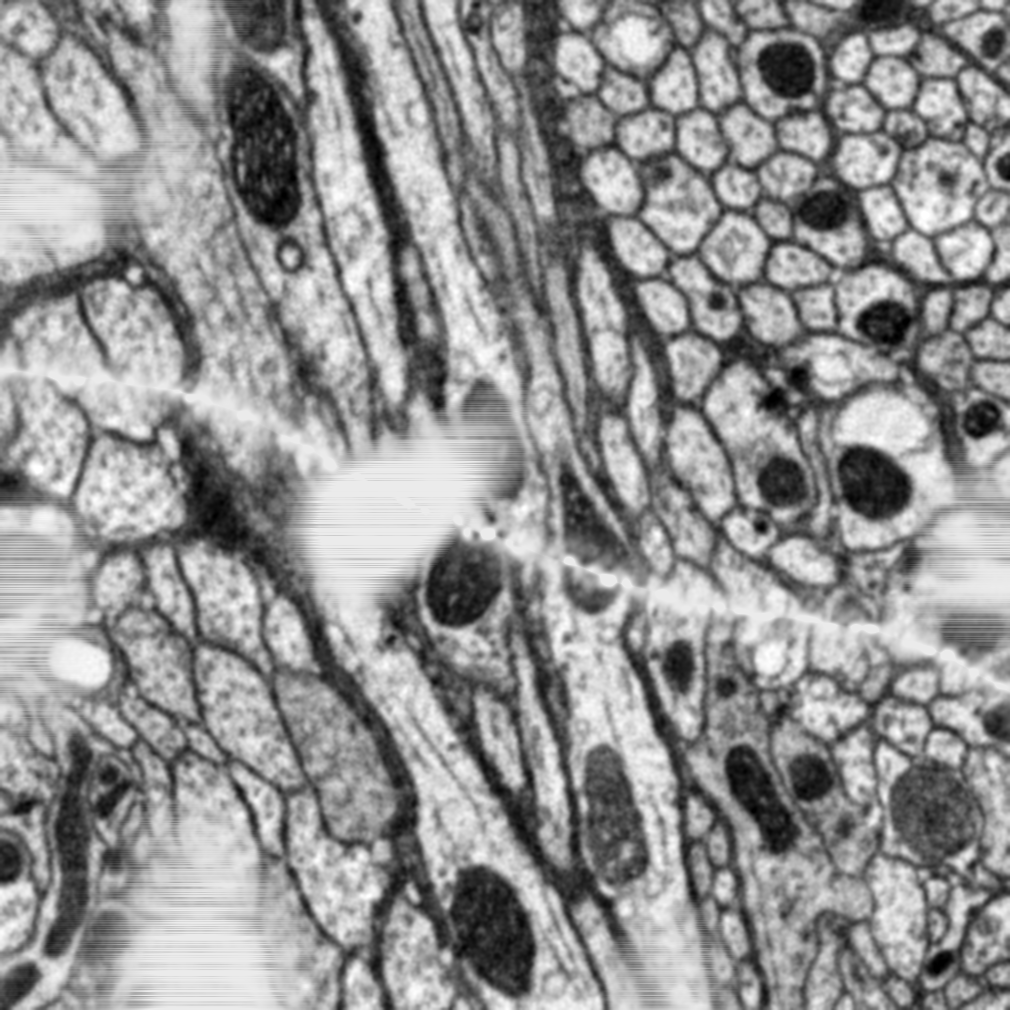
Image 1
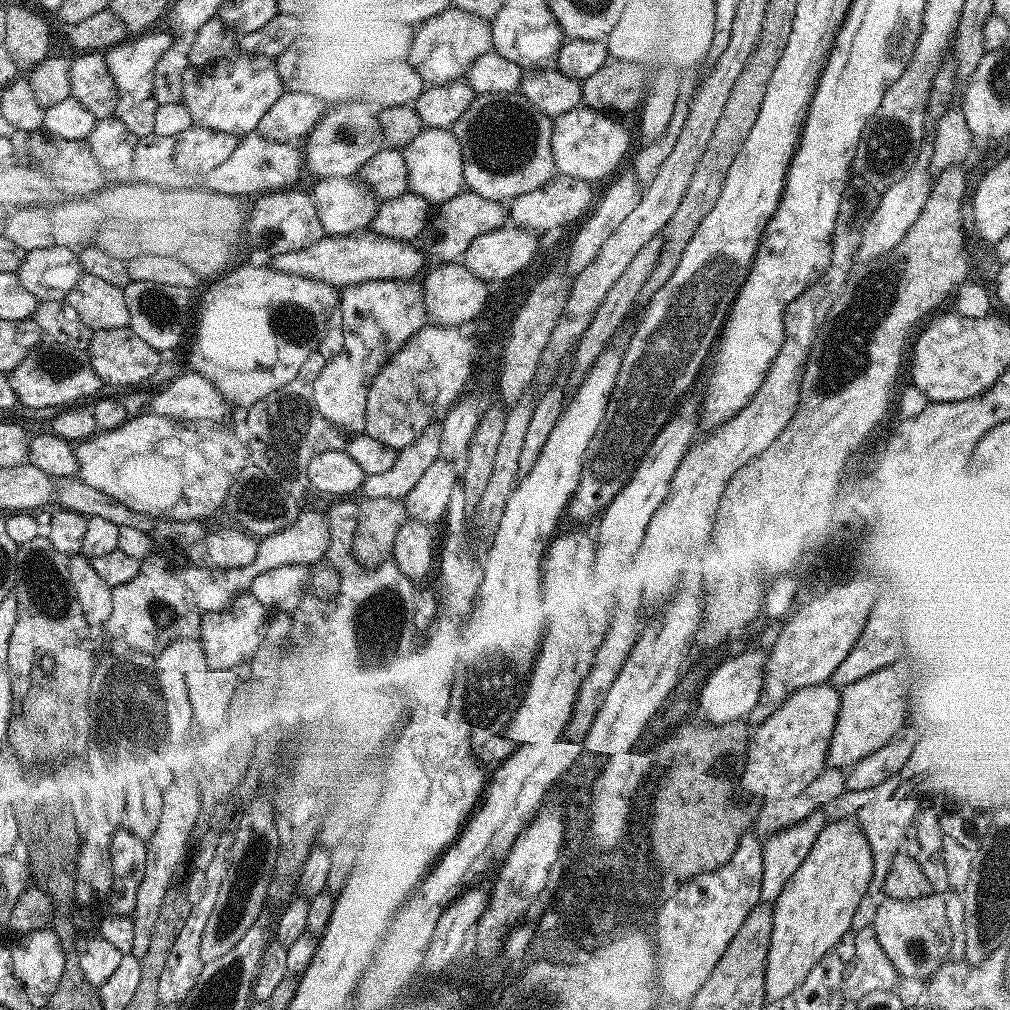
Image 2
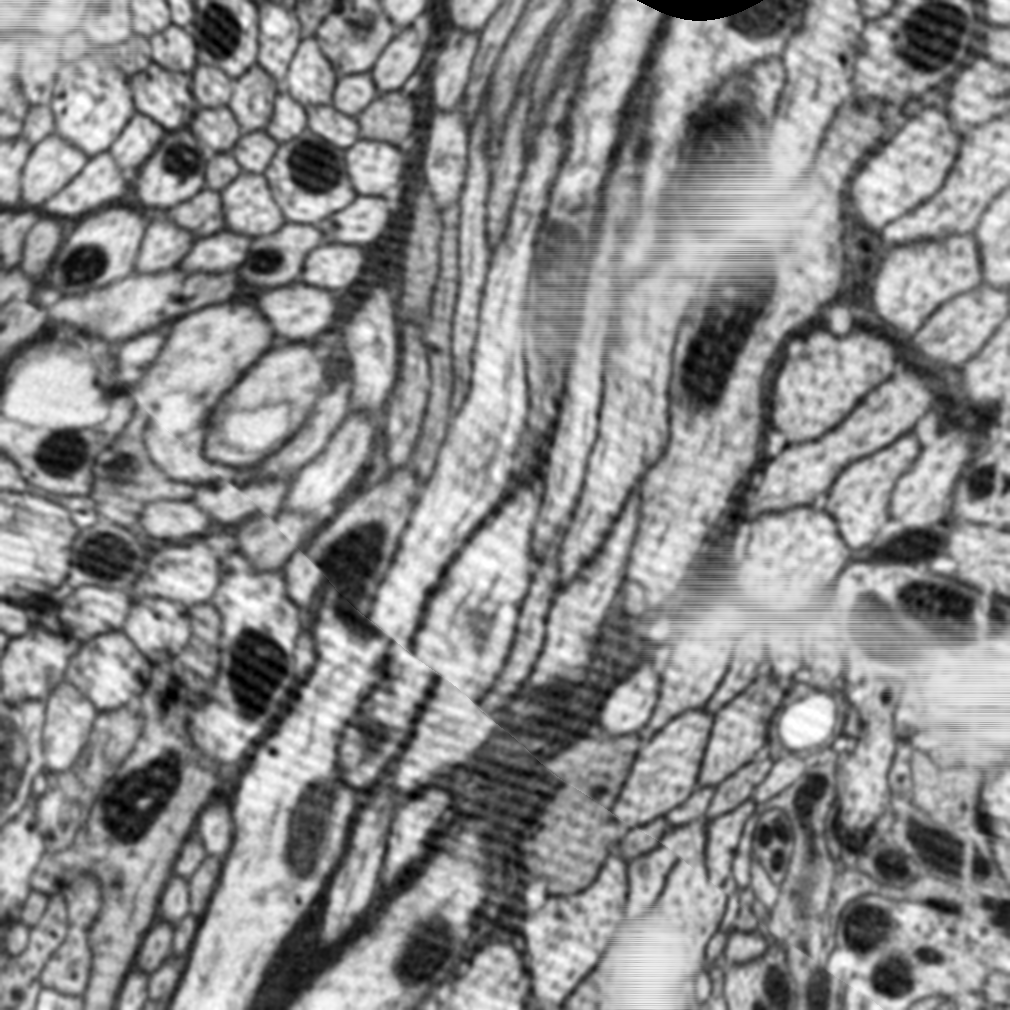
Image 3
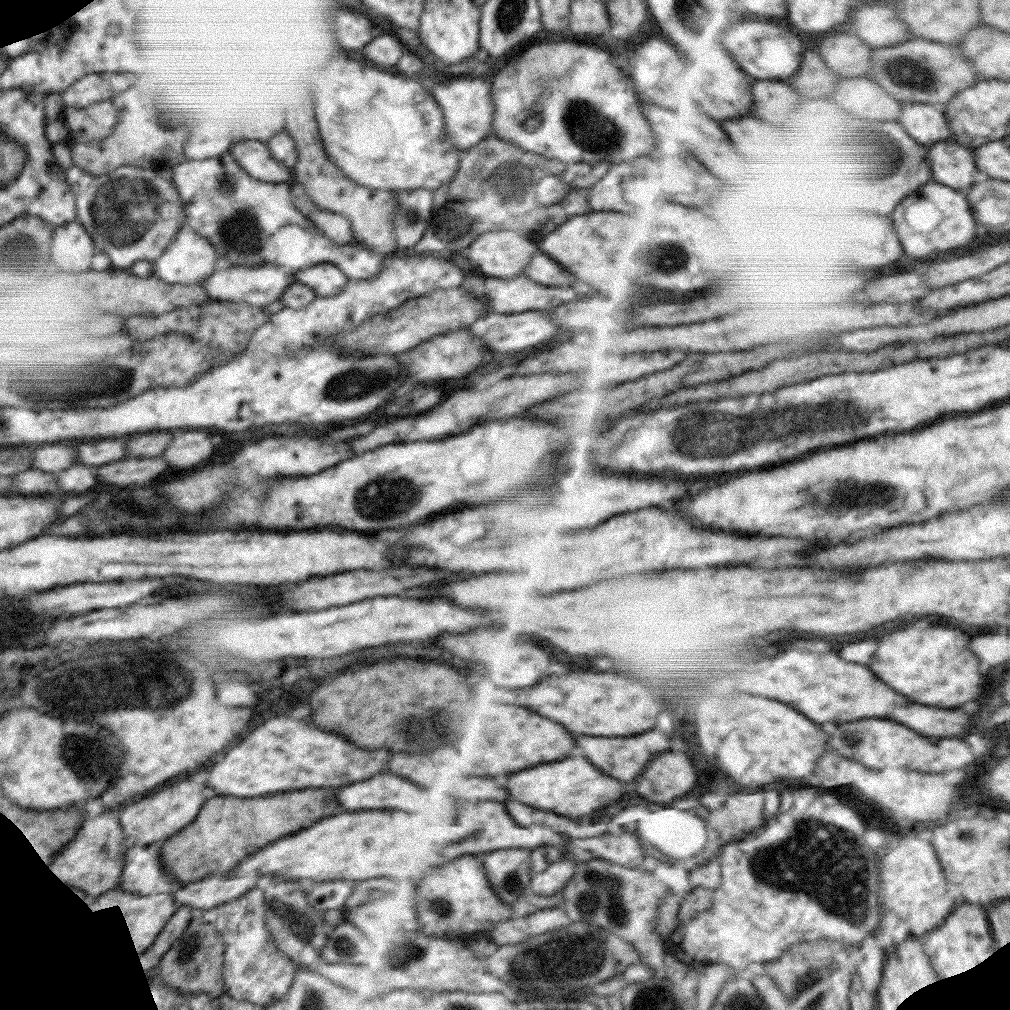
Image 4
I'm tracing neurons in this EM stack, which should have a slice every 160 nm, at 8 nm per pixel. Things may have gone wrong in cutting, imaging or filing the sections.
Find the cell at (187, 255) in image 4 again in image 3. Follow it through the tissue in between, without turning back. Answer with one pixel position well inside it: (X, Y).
(69, 716)

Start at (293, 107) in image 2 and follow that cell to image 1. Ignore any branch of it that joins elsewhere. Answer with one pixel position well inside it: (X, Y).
(878, 207)

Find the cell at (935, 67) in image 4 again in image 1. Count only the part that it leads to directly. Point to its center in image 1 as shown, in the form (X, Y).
(750, 140)

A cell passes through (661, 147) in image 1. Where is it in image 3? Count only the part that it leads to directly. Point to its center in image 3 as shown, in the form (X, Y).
(339, 130)

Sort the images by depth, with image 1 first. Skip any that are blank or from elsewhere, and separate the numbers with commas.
1, 3, 2, 4

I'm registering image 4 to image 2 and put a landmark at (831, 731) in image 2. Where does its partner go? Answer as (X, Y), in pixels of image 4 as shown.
(559, 772)

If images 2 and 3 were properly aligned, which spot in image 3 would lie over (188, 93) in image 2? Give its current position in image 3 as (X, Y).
(66, 90)

